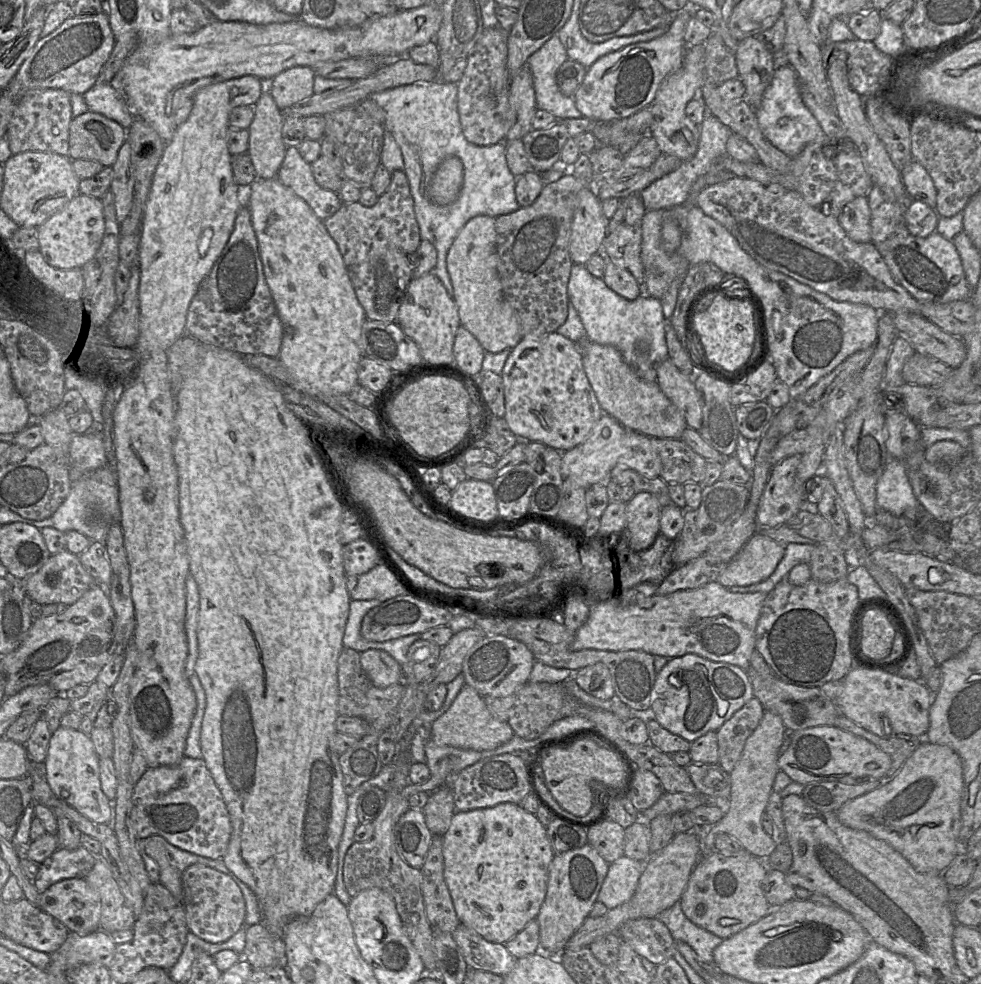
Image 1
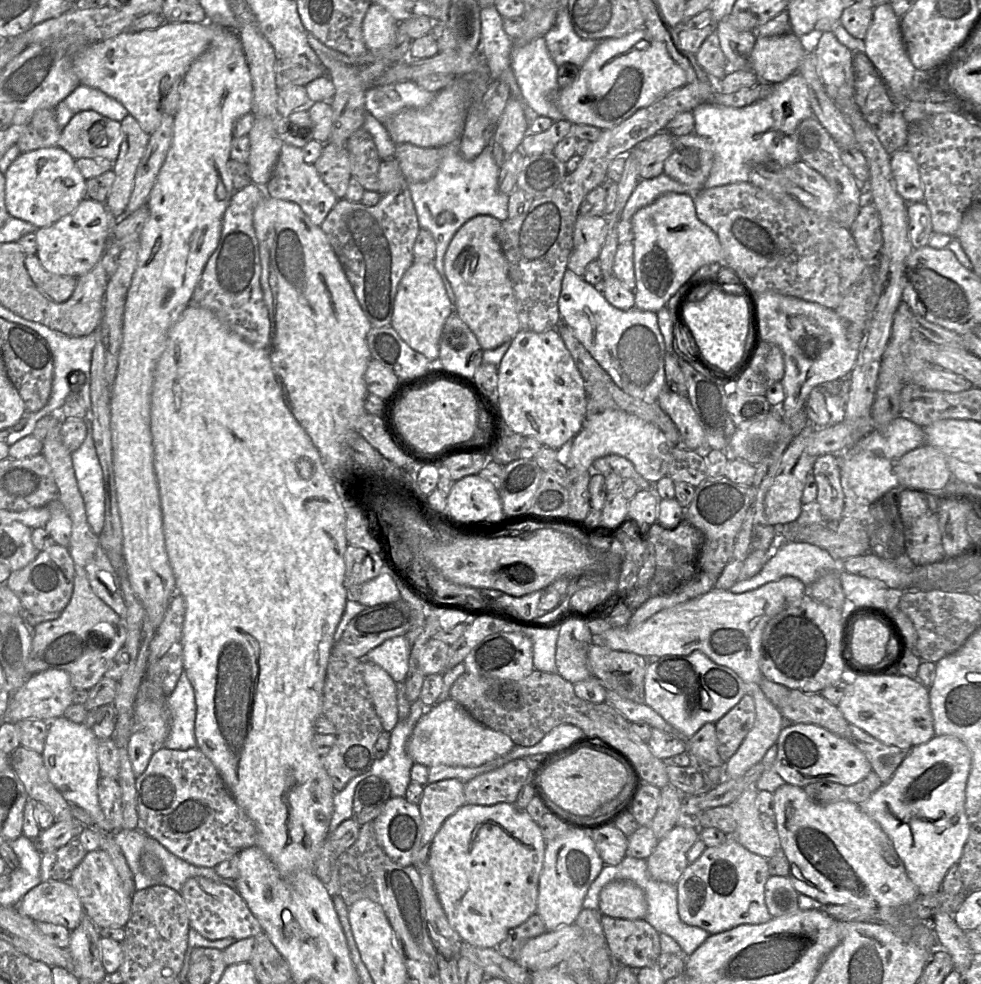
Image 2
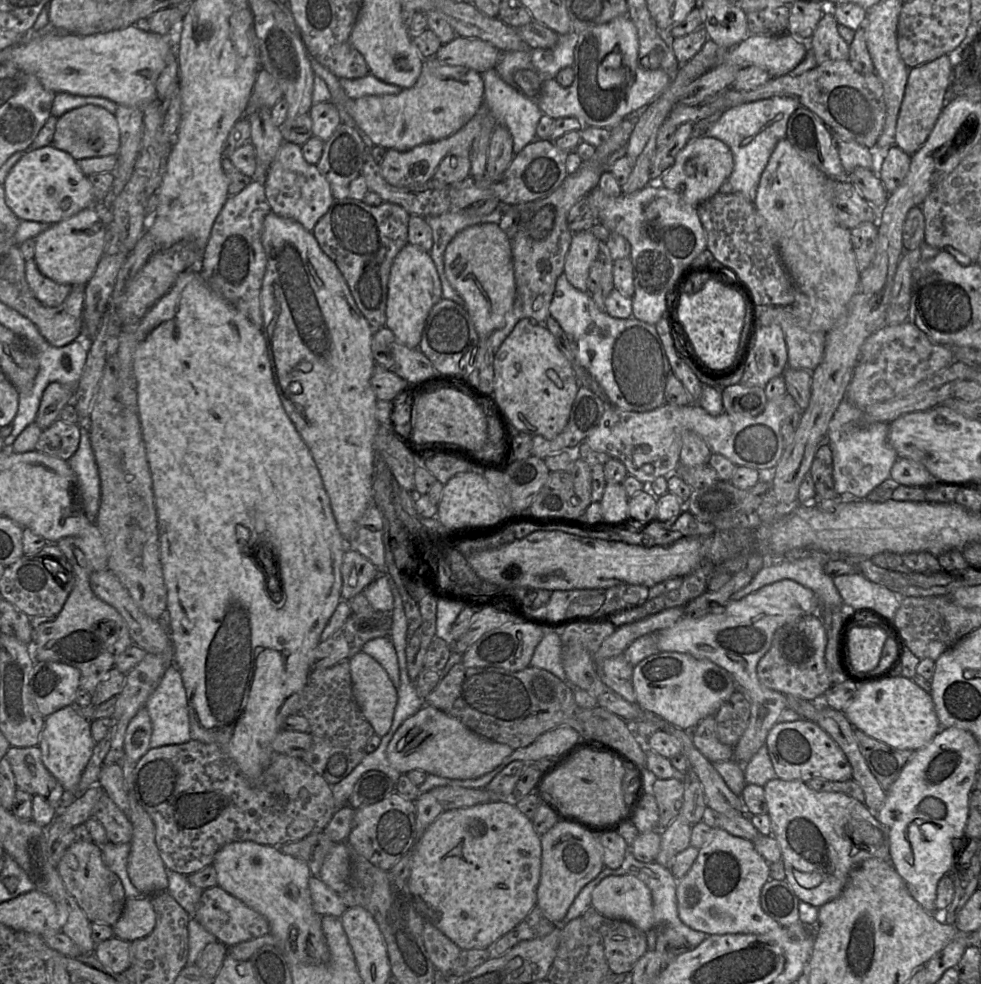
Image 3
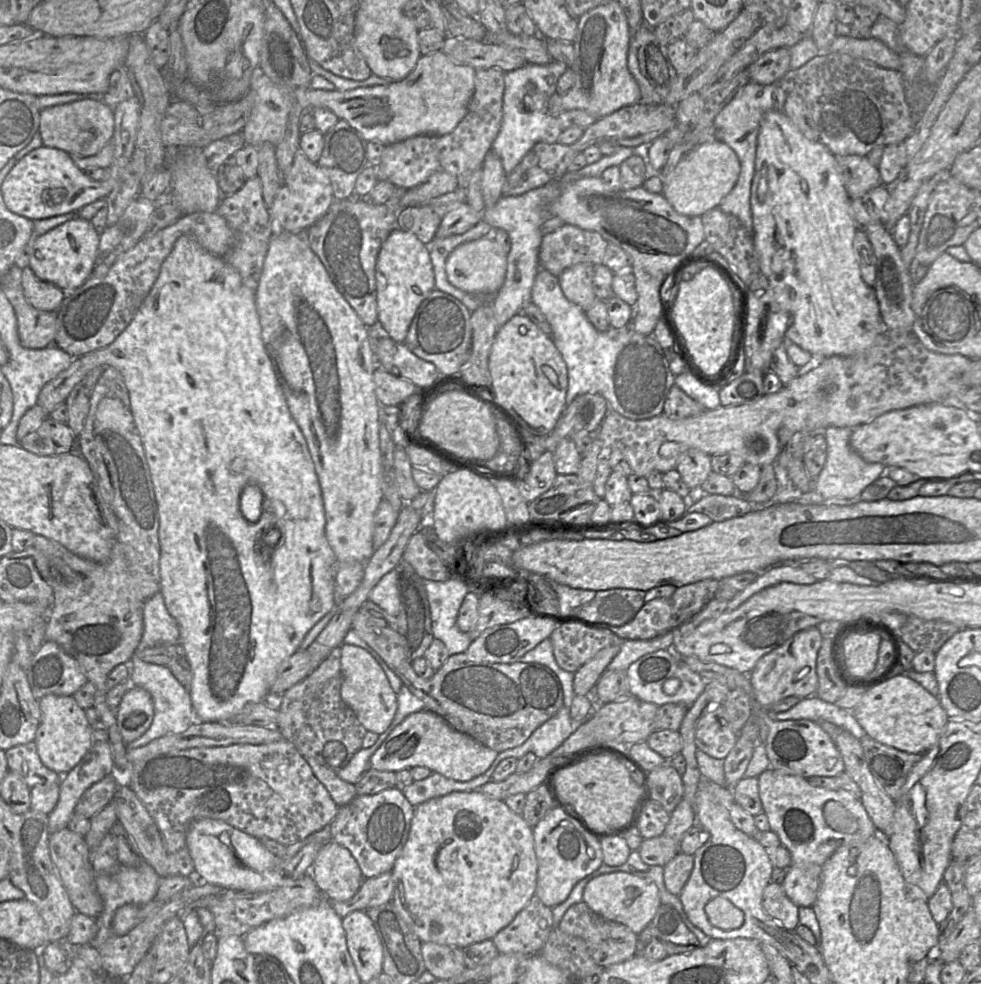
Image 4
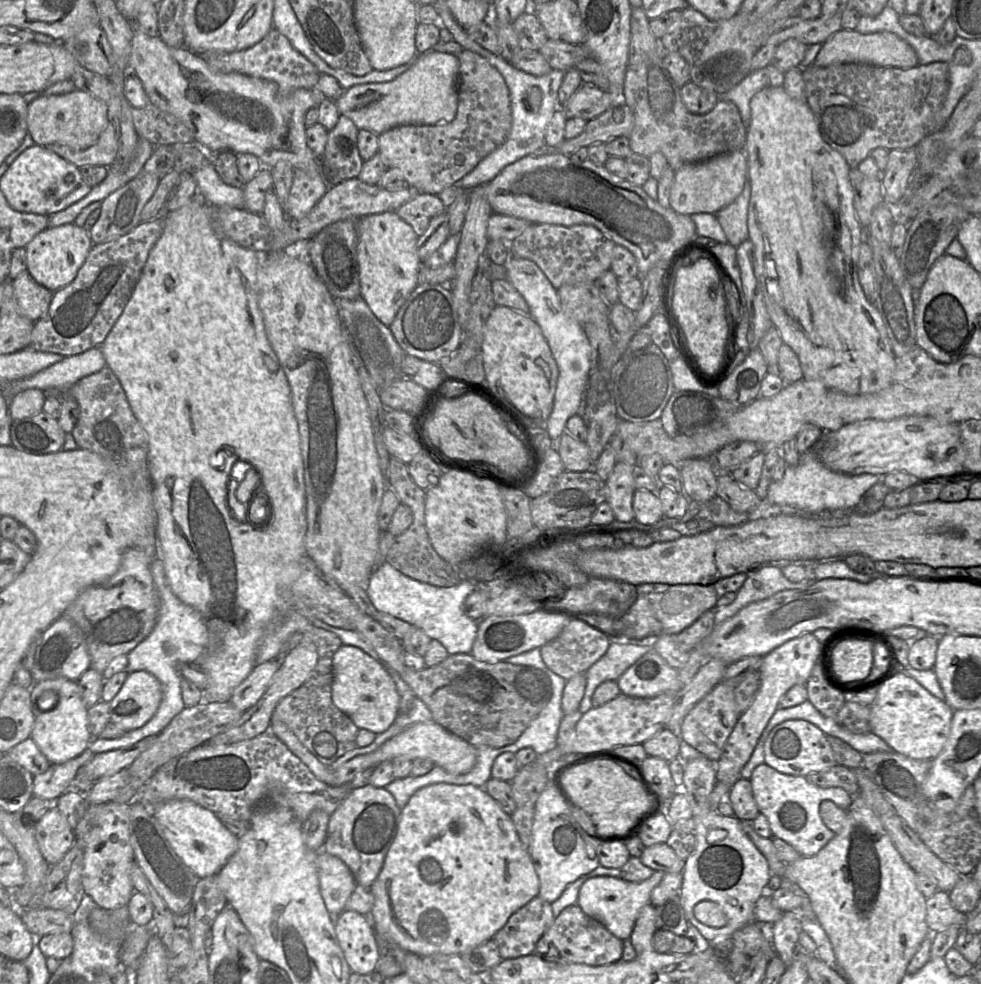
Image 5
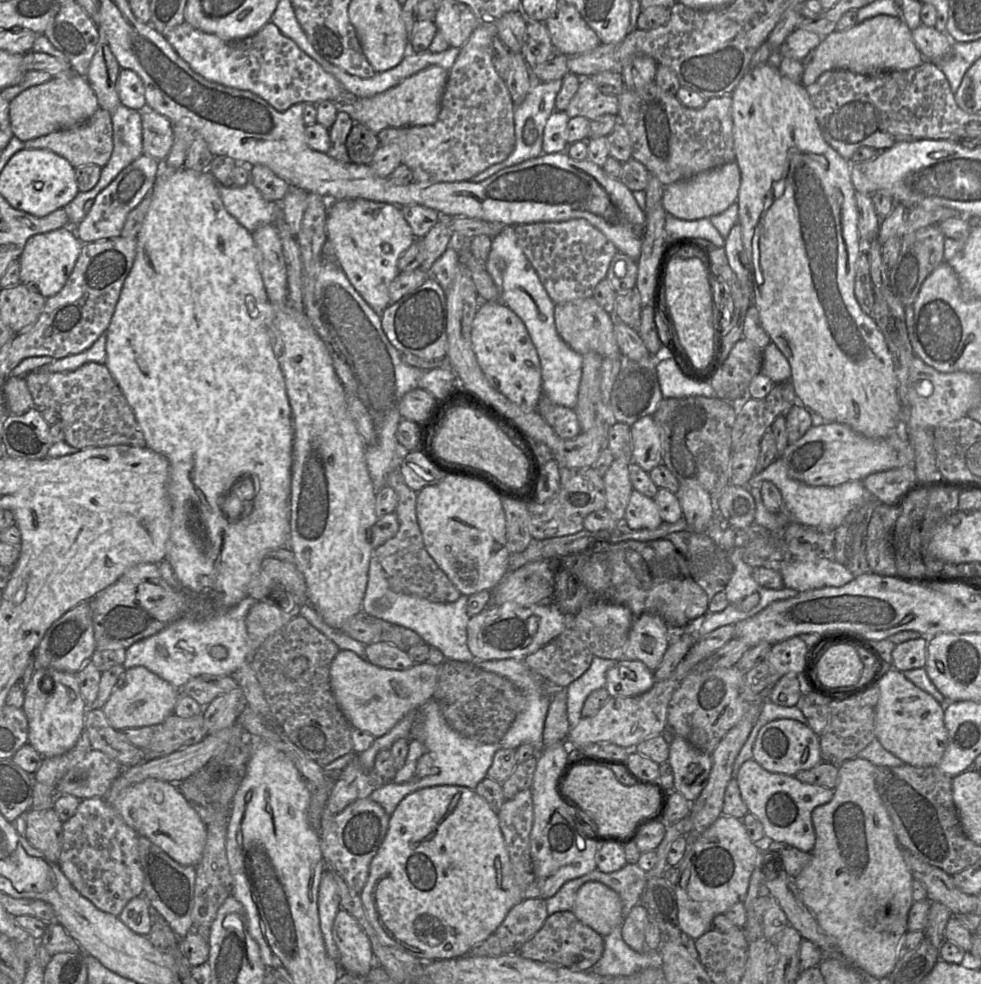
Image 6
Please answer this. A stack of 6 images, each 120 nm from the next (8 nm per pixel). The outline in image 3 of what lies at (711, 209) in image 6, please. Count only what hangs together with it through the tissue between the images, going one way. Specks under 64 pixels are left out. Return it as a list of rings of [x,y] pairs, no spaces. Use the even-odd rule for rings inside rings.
[[[704,135],[691,139],[685,145],[659,181],[661,186],[677,192],[685,203],[697,206],[719,192],[733,168],[734,158],[730,148],[721,140]]]

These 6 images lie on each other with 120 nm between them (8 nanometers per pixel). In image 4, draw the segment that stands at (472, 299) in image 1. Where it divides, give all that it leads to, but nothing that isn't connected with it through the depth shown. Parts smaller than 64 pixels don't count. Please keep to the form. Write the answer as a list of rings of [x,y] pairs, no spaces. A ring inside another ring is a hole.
[[[483,237],[455,248],[446,260],[448,281],[456,288],[474,295],[495,295],[502,287],[507,271],[507,254],[492,237]]]

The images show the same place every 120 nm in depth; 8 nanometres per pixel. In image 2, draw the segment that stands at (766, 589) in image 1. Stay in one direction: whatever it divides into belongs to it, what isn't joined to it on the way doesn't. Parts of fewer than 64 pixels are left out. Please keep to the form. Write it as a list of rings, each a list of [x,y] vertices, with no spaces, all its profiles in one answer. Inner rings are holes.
[[[783,542],[774,547],[770,557],[763,568],[755,576],[738,581],[729,591],[734,594],[740,594],[763,586],[769,582],[777,581],[784,576],[793,576],[798,578],[806,587],[817,579],[824,571],[840,572],[842,569],[842,560],[835,560],[826,550],[806,542]]]

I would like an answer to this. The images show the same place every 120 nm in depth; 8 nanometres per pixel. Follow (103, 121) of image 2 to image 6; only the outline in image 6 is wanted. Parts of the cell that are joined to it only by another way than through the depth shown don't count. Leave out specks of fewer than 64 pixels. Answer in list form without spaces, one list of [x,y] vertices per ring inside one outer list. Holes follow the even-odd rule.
[[[77,73],[57,75],[24,90],[9,102],[10,125],[14,136],[26,142],[57,130],[77,127],[99,108],[98,99],[84,76]]]

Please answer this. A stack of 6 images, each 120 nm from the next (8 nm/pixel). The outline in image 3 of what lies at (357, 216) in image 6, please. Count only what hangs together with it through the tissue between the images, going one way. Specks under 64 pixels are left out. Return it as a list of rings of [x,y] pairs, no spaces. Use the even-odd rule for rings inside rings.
[[[408,243],[396,256],[391,267],[386,304],[386,323],[403,345],[419,348],[426,319],[432,307],[443,298],[436,266],[429,252]]]

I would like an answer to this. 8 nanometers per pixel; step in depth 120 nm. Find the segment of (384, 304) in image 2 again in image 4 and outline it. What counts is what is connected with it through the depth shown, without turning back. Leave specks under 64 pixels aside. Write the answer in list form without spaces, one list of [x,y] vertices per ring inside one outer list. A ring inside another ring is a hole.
[[[352,196],[335,200],[327,214],[307,230],[313,252],[320,258],[332,282],[366,326],[378,322],[376,263],[379,251],[397,228],[400,208],[393,203],[372,204]]]

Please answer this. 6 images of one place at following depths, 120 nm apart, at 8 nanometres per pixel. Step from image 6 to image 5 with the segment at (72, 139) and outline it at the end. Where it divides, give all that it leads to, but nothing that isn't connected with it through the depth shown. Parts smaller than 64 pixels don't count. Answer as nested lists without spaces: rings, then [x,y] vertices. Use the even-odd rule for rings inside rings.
[[[110,122],[100,134],[96,144],[85,150],[75,150],[57,143],[45,147],[78,168],[82,166],[104,166],[108,168],[116,161],[118,153],[115,129]]]

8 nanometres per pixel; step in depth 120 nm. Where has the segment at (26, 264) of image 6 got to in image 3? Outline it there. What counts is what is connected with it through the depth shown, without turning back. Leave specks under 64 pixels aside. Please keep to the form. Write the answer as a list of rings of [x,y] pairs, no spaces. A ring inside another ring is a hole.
[[[93,206],[53,224],[35,237],[34,260],[40,272],[51,280],[72,286],[84,286],[104,255],[106,225]]]

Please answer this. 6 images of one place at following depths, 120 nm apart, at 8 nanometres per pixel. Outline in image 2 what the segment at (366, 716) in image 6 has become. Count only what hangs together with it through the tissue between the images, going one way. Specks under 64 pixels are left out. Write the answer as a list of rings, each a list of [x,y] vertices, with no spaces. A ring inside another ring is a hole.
[[[363,660],[363,679],[383,730],[391,732],[399,722],[396,682],[379,665]]]

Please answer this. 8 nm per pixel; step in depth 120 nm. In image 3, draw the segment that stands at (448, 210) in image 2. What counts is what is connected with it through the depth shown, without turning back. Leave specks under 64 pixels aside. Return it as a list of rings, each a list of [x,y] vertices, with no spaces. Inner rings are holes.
[[[497,207],[492,213],[485,216],[469,215],[467,211],[458,210],[447,212],[440,216],[423,217],[432,229],[433,247],[430,251],[431,258],[439,275],[442,296],[465,307],[462,297],[450,285],[444,270],[444,253],[454,237],[469,226],[496,223],[499,224],[503,215],[501,207]]]

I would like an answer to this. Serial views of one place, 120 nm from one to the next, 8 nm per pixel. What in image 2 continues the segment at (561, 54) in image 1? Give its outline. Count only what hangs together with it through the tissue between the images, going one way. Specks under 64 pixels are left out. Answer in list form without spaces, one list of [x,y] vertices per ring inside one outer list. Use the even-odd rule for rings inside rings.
[[[543,37],[523,46],[512,48],[510,67],[520,88],[522,101],[533,116],[544,116],[556,122],[564,117],[556,105],[556,96],[560,90],[557,82],[558,66],[554,63]]]

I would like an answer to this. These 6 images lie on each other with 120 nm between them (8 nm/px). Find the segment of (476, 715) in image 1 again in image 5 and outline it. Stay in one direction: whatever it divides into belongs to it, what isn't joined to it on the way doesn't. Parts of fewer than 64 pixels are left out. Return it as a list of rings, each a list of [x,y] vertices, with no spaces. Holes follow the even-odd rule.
[[[435,721],[416,723],[386,740],[375,751],[359,755],[334,770],[333,786],[350,784],[357,773],[367,769],[374,769],[381,762],[386,760],[392,761],[396,757],[410,761],[417,758],[426,758],[451,774],[465,774],[472,770],[476,764],[477,749],[475,746],[444,729]]]

